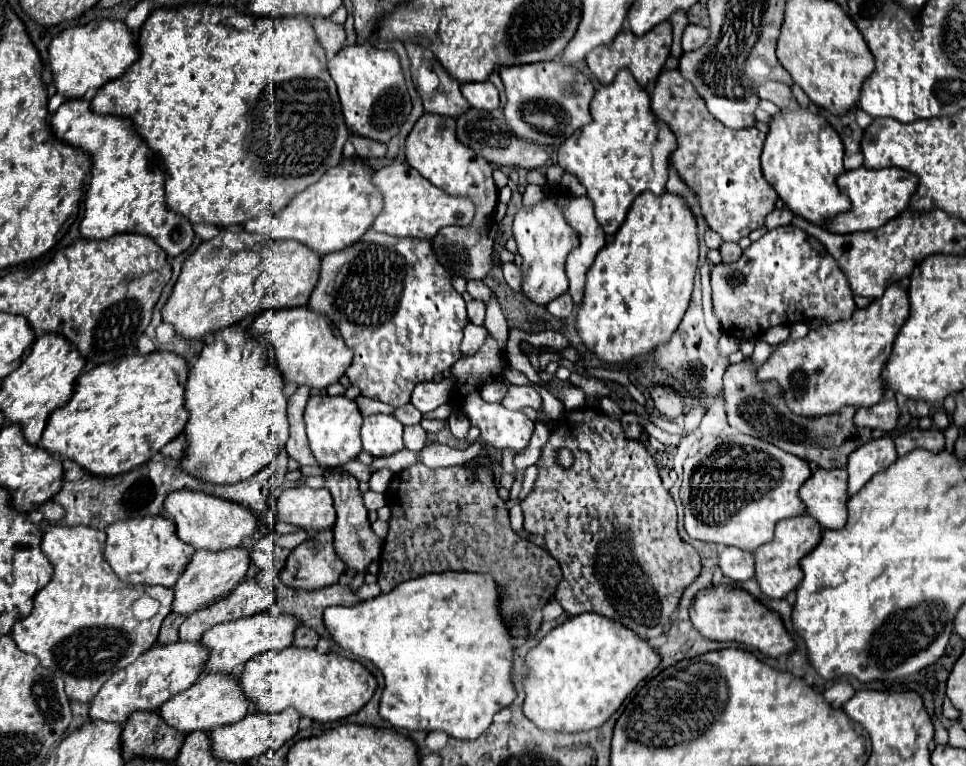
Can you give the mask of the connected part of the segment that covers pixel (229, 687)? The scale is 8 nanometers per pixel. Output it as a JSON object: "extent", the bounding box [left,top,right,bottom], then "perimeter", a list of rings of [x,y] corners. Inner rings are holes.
{"extent":[158,674,250,736],"perimeter":[[[214,674],[214,676],[202,676],[188,690],[184,690],[178,696],[170,698],[166,704],[162,704],[158,714],[178,734],[188,736],[196,730],[212,732],[214,728],[236,724],[238,720],[242,720],[242,716],[248,714],[248,706],[250,706],[250,702],[242,696],[236,676],[218,676],[218,674]]]}

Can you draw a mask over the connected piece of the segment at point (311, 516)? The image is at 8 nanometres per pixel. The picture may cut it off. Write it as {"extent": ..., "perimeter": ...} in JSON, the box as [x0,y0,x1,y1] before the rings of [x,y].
{"extent":[276,486,336,530],"perimeter":[[[310,486],[286,488],[276,504],[278,520],[294,524],[302,530],[326,530],[336,520],[332,496],[326,488],[314,490]]]}

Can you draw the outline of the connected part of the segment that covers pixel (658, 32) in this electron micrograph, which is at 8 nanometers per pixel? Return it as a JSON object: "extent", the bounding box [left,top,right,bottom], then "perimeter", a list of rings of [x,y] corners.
{"extent":[586,22,672,90],"perimeter":[[[670,22],[658,24],[658,28],[652,28],[650,34],[640,36],[640,38],[634,36],[632,32],[626,32],[626,34],[620,32],[612,44],[594,48],[594,50],[586,56],[586,64],[588,64],[590,72],[592,72],[592,74],[600,80],[600,84],[604,84],[604,86],[608,86],[608,84],[614,80],[614,76],[616,76],[622,68],[628,68],[628,70],[632,70],[636,82],[638,82],[644,90],[650,90],[650,88],[656,84],[656,80],[658,80],[658,76],[660,76],[660,72],[662,72],[662,68],[664,68],[666,58],[670,56],[670,44],[672,44],[672,26],[670,26]]]}

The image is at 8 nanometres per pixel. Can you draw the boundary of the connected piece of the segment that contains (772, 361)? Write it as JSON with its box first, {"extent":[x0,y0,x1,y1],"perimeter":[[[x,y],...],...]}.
{"extent":[758,284,908,416],"perimeter":[[[898,284],[886,288],[884,296],[868,308],[854,310],[852,318],[832,322],[808,336],[778,344],[772,356],[758,368],[760,382],[778,382],[786,406],[798,416],[828,416],[844,406],[870,408],[884,396],[882,368],[890,356],[892,342],[908,318],[908,294]]]}

